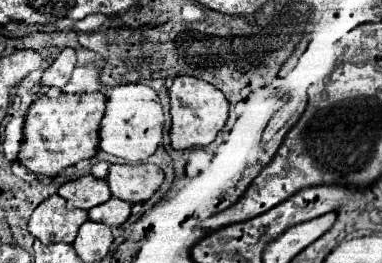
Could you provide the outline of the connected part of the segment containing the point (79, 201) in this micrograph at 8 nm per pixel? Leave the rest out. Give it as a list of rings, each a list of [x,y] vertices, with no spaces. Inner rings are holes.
[[[85,175],[73,181],[67,181],[57,191],[63,199],[67,199],[67,207],[79,207],[79,209],[91,209],[95,205],[101,205],[111,197],[111,191],[107,187],[105,179],[97,179],[93,175]]]

